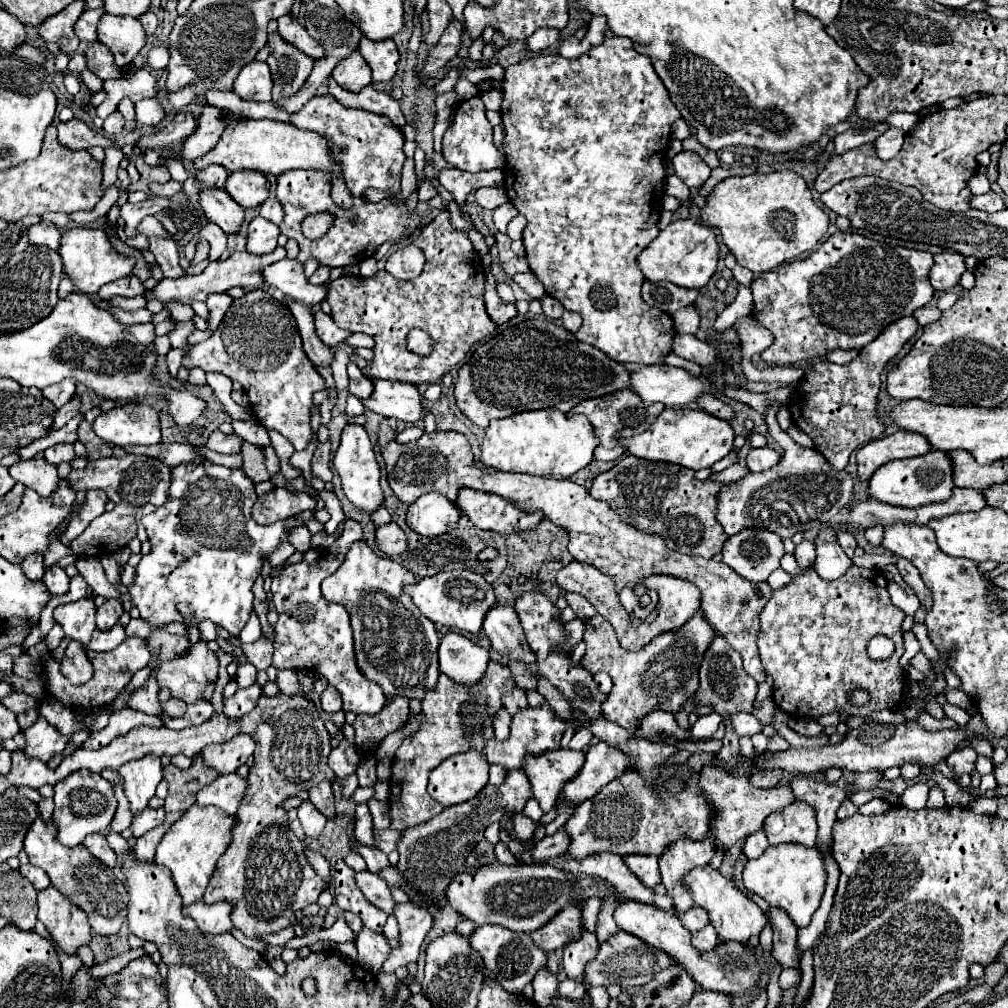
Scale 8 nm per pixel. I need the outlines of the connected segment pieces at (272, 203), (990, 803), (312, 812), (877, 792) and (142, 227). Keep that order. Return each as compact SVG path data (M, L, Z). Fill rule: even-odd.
M269 198L261 204L261 216L273 224L281 224L283 220L283 208L275 198Z
M977 798L971 806L969 806L973 812L977 814L995 814L997 812L997 798Z
M309 800L301 802L301 806L297 808L297 818L309 838L317 838L325 826L325 816L321 816L321 812L317 812L317 808Z
M874 789L874 790L860 790L850 796L854 804L857 807L862 806L863 804L867 803L872 798L881 798L886 800L885 791L882 789Z
M147 216L141 220L139 224L139 232L147 234L147 236L161 236L161 238L173 238L175 234L171 234L155 216Z

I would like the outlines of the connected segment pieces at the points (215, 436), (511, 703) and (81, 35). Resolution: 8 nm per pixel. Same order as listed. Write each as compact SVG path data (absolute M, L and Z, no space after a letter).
M215 430L205 444L209 450L221 452L221 454L239 454L241 448L241 438L237 434L223 434L221 430Z
M515 688L511 694L503 696L503 704L509 710L509 714L521 712L521 708L525 708L525 704L527 704L527 696L525 696L525 692L521 688Z
M85 10L77 24L75 24L75 34L81 42L95 42L97 40L97 22L103 16L105 10Z

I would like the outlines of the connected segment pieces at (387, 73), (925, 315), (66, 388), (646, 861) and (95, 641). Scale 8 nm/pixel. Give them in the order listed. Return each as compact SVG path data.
M361 38L359 54L371 66L373 82L387 82L395 76L397 64L399 64L399 52L393 40L373 42L369 38Z
M925 306L925 308L919 308L917 312L917 318L921 324L929 324L929 322L935 322L941 318L941 310L939 308L931 308L931 306Z
M63 380L63 382L53 384L43 390L43 396L47 400L51 400L57 408L65 406L73 398L73 394L75 394L75 380Z
M629 854L623 856L625 864L631 868L631 872L645 884L645 886L659 886L661 874L659 874L659 858L657 856L641 856L641 854Z
M115 624L111 630L105 630L105 632L95 630L87 648L95 650L95 652L109 652L109 650L117 648L125 638L127 638L125 628L121 624Z

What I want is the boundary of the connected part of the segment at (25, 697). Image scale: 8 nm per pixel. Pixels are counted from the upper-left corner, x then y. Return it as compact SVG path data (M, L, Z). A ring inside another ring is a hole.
M13 692L11 696L7 698L1 698L1 704L11 710L13 714L21 714L29 708L35 708L35 700L29 696L29 694L21 694L21 692Z

